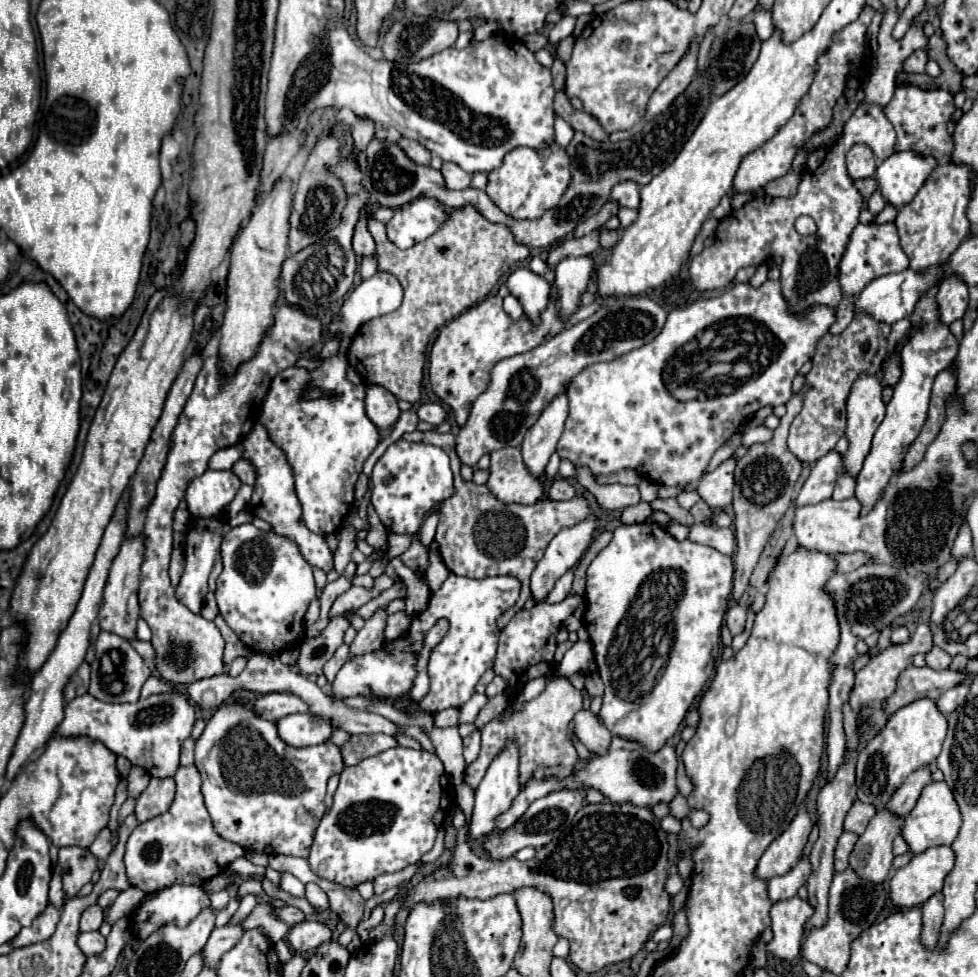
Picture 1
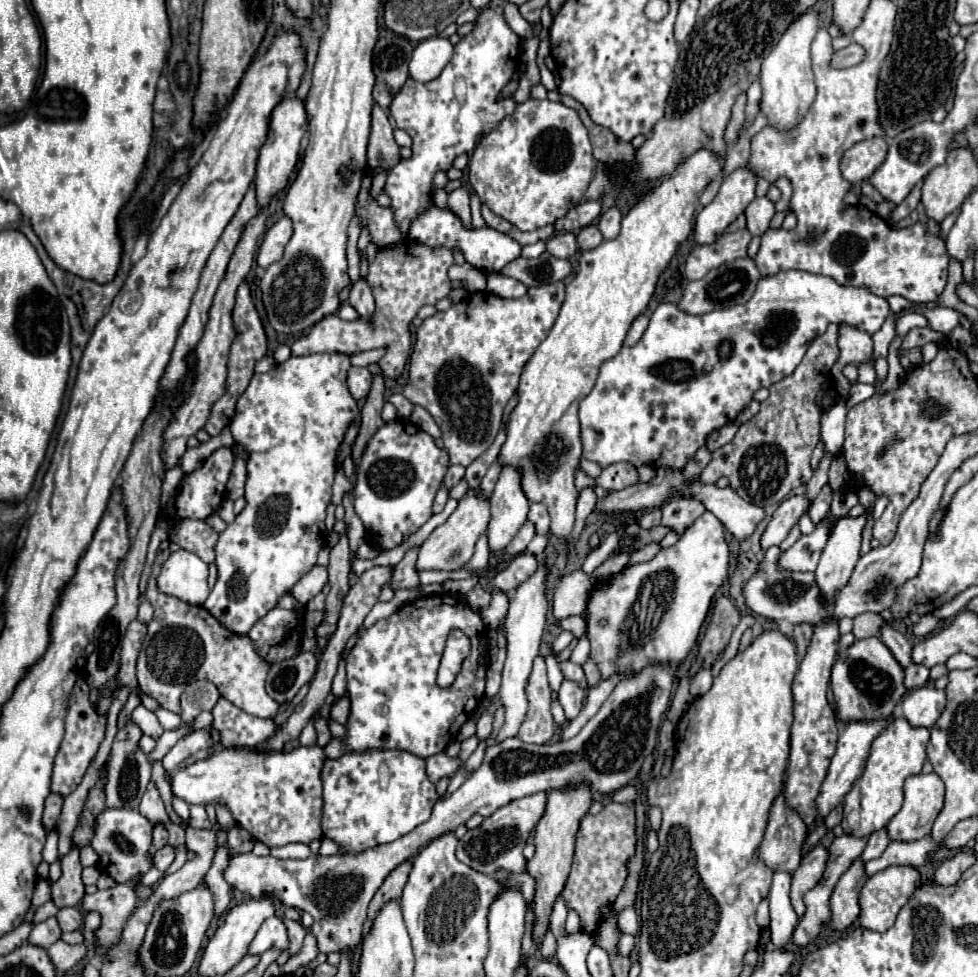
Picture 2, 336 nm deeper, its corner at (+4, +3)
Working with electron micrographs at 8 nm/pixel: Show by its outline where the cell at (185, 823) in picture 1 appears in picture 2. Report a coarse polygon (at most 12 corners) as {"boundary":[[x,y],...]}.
{"boundary":[[132,809],[96,815],[90,847],[118,883],[152,867],[152,823]]}

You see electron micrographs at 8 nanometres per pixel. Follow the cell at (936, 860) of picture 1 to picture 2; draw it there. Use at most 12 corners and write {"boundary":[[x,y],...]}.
{"boundary":[[888,867],[860,889],[860,925],[888,931],[920,885],[914,867]]}

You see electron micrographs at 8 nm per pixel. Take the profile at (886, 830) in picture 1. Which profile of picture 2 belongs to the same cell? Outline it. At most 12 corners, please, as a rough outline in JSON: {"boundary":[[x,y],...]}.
{"boundary":[[856,859],[830,897],[830,931],[844,931],[858,915],[858,893],[866,883]]}

